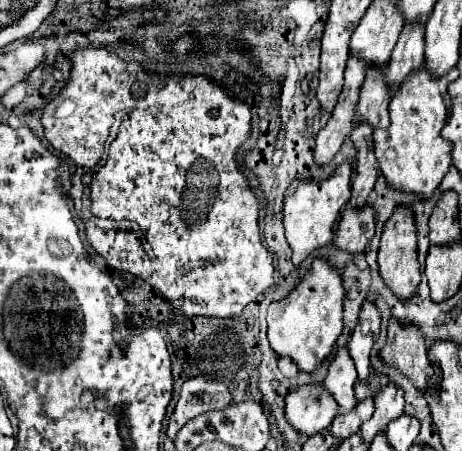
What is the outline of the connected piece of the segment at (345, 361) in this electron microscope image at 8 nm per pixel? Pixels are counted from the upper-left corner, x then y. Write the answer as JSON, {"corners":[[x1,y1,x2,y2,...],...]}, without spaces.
{"corners":[[339,349,335,359,329,365,329,373,327,373,327,379,323,381,323,387,333,395,341,411,351,411,357,405,353,397,355,381,357,381,357,371,349,357,349,351]]}

